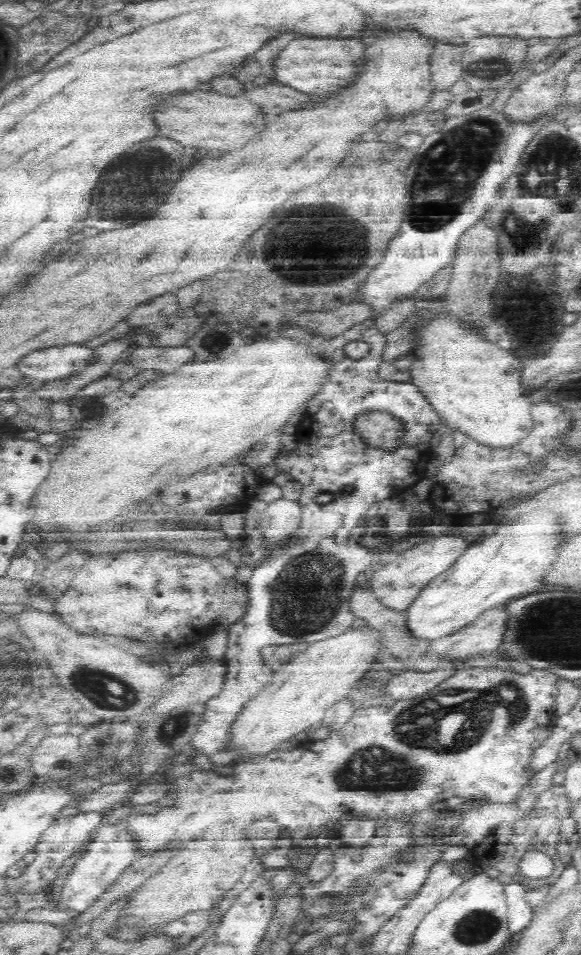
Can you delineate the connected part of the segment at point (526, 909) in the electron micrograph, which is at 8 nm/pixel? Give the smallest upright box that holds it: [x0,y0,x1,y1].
[502,882,534,934]

